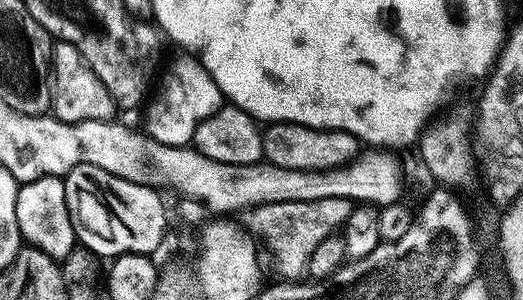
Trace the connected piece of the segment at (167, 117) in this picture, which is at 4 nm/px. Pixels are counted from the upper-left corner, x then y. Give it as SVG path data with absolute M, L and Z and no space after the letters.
M180 54L180 57L165 70L164 77L162 76L163 72L159 77L159 80L161 79L160 89L158 89L157 92L155 89L155 91L151 93L150 99L143 109L143 111L145 110L144 124L142 123L143 131L166 146L178 146L182 148L191 145L192 135L198 130L198 126L202 122L206 122L206 118L210 118L214 115L225 103L224 95L218 90L218 82L214 82L214 78L210 78L206 66L202 66L200 61L192 54Z

